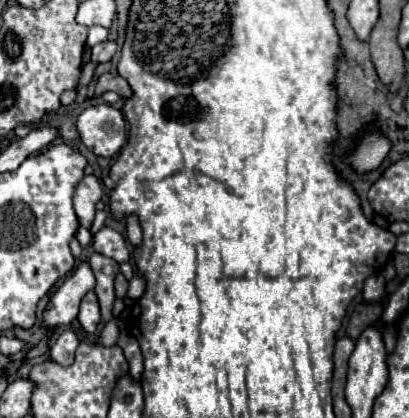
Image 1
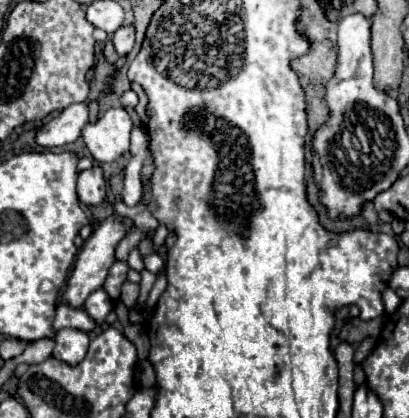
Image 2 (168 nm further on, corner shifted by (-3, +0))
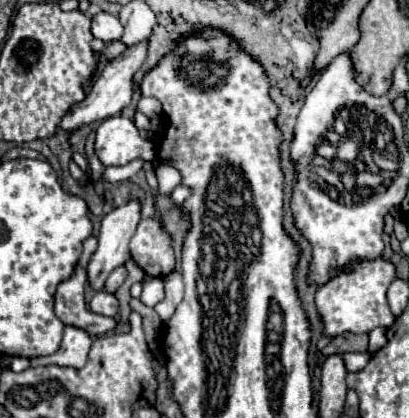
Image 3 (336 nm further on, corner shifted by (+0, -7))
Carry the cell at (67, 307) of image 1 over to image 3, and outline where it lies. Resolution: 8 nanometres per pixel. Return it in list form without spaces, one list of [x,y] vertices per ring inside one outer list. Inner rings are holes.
[[[129,201],[127,205],[117,207],[103,217],[97,237],[99,245],[87,265],[91,289],[101,291],[109,273],[129,259],[129,241],[135,235],[137,223],[141,219],[139,209],[141,205],[137,201]]]

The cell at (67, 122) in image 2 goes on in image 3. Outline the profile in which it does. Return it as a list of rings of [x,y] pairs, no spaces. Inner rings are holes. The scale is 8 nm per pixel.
[[[147,41],[145,43],[141,43],[141,45],[137,45],[137,47],[127,47],[125,49],[125,53],[121,53],[117,59],[113,59],[113,61],[109,61],[109,65],[103,69],[103,73],[99,75],[99,79],[93,83],[93,87],[91,87],[91,93],[83,99],[83,101],[79,101],[79,103],[75,103],[71,109],[69,109],[69,113],[61,119],[61,129],[65,131],[65,133],[75,133],[75,131],[79,131],[83,125],[91,125],[91,123],[95,123],[95,121],[103,121],[103,119],[107,119],[107,117],[113,117],[113,115],[117,115],[117,113],[121,113],[121,109],[123,107],[127,107],[129,105],[129,101],[131,101],[131,89],[133,89],[133,75],[135,75],[135,71],[143,65],[143,61],[145,61],[145,49],[147,49]]]

